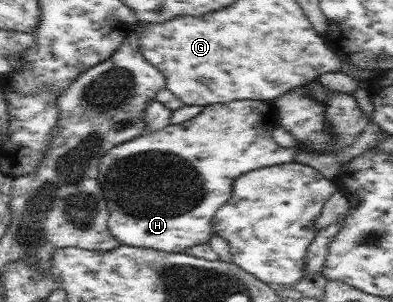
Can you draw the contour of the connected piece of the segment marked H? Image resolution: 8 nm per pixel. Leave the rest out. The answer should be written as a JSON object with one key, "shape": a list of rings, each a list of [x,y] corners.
{"shape":[[[238,99],[229,103],[215,103],[205,105],[201,113],[194,116],[193,119],[177,125],[169,124],[161,131],[148,131],[139,135],[128,142],[120,143],[110,149],[98,162],[98,180],[103,190],[104,198],[107,200],[107,207],[110,211],[108,220],[108,229],[113,238],[119,245],[133,247],[145,247],[157,251],[165,251],[168,255],[173,253],[183,253],[189,247],[203,245],[210,242],[213,232],[213,216],[219,211],[219,208],[228,201],[232,194],[232,183],[245,172],[258,170],[260,167],[276,166],[280,163],[291,163],[295,155],[300,152],[300,147],[281,147],[273,137],[274,129],[278,126],[277,109],[273,103],[267,100]]]}

